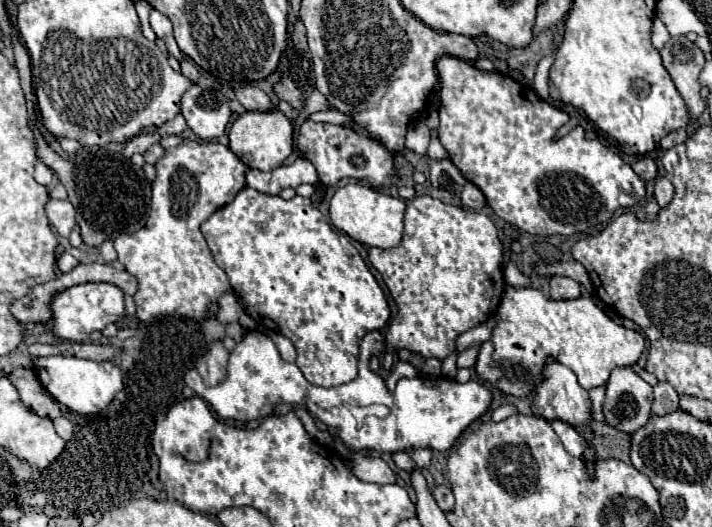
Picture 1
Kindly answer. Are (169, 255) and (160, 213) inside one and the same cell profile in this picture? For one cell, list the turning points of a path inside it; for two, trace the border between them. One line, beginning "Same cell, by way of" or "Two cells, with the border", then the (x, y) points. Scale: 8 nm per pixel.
Same cell, by way of (166, 234)

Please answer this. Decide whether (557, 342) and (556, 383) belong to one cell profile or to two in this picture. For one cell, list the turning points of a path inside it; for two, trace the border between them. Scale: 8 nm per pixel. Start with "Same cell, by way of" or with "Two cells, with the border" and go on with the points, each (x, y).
Two cells, with the border (540, 379), (540, 372), (543, 370), (546, 362), (550, 358), (555, 358), (561, 365), (572, 369), (577, 376), (579, 385), (583, 389), (588, 390)

